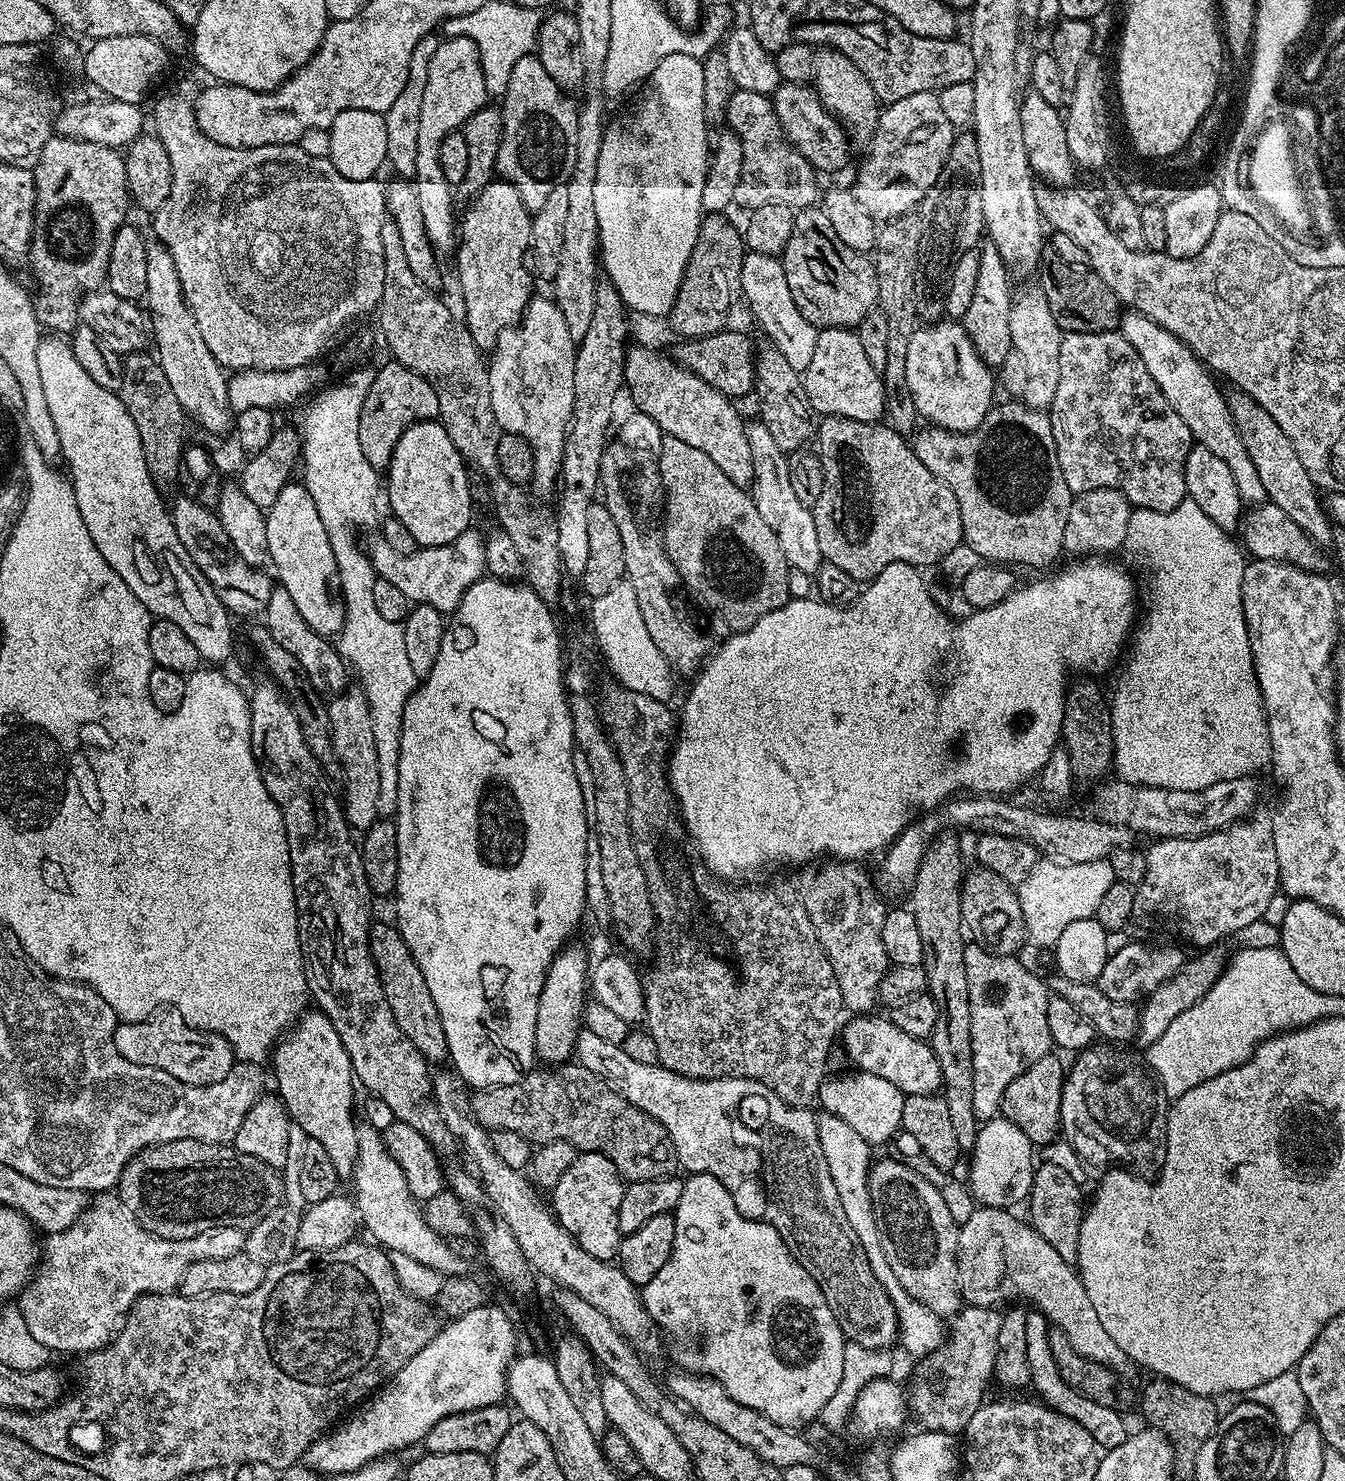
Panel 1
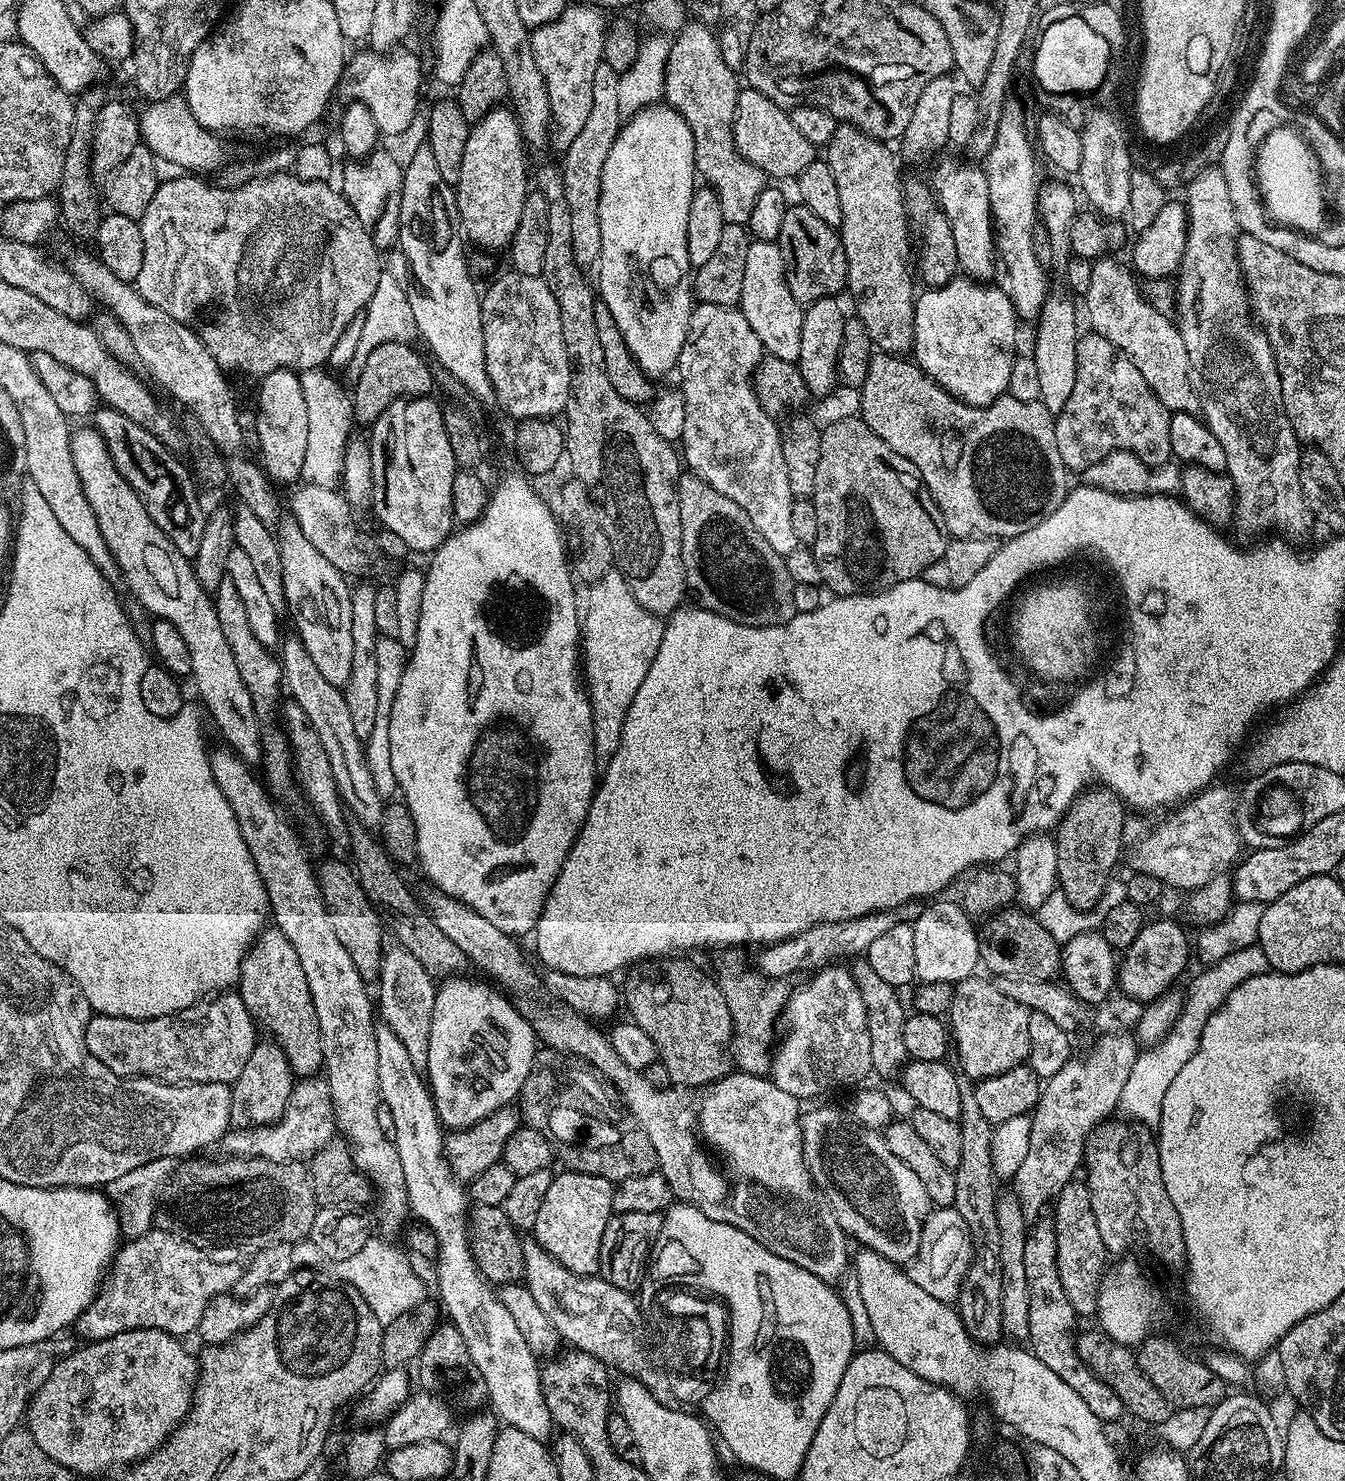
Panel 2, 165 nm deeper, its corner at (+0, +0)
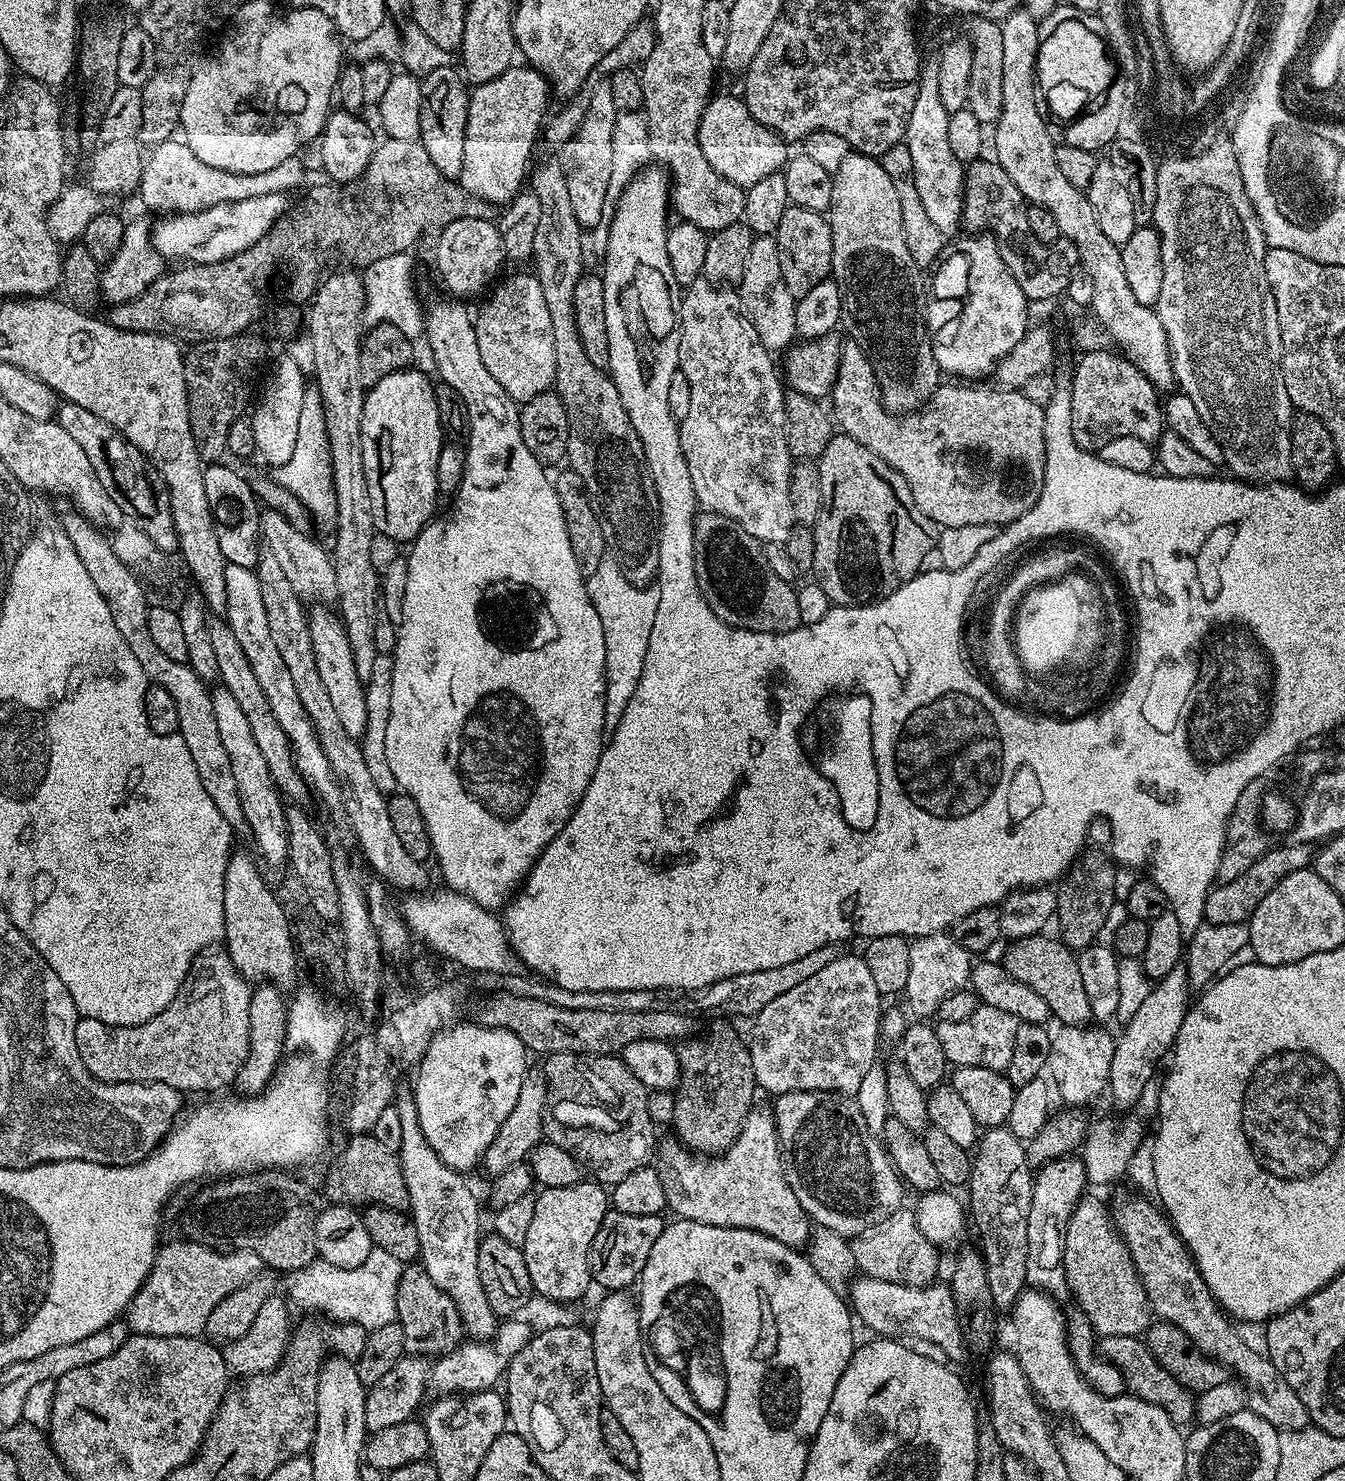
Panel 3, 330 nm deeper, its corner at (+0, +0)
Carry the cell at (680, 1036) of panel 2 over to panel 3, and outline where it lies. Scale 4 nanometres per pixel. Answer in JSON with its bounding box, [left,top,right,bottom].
[671,1028,758,1154]

